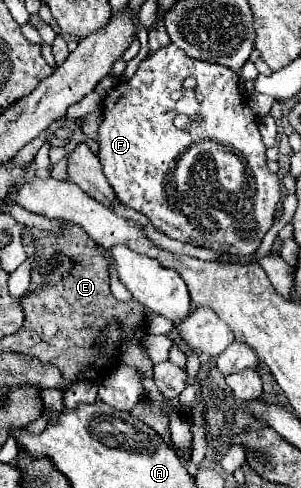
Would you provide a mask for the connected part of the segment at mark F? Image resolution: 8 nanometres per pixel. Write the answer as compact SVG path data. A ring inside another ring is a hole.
M174 44L160 48L142 60L130 80L120 82L104 98L98 158L120 202L148 216L158 232L220 254L248 256L256 252L264 234L272 228L274 212L280 202L280 180L266 166L266 146L258 132L258 118L250 112L236 84L238 74L230 68L188 58ZM176 114L190 118L184 130L174 126ZM198 140L214 140L232 148L246 168L242 188L230 192L230 196L218 200L218 204L202 206L202 212L194 208L194 202L184 204L184 192L178 190L176 180L170 180L174 178L172 172L180 154Z

